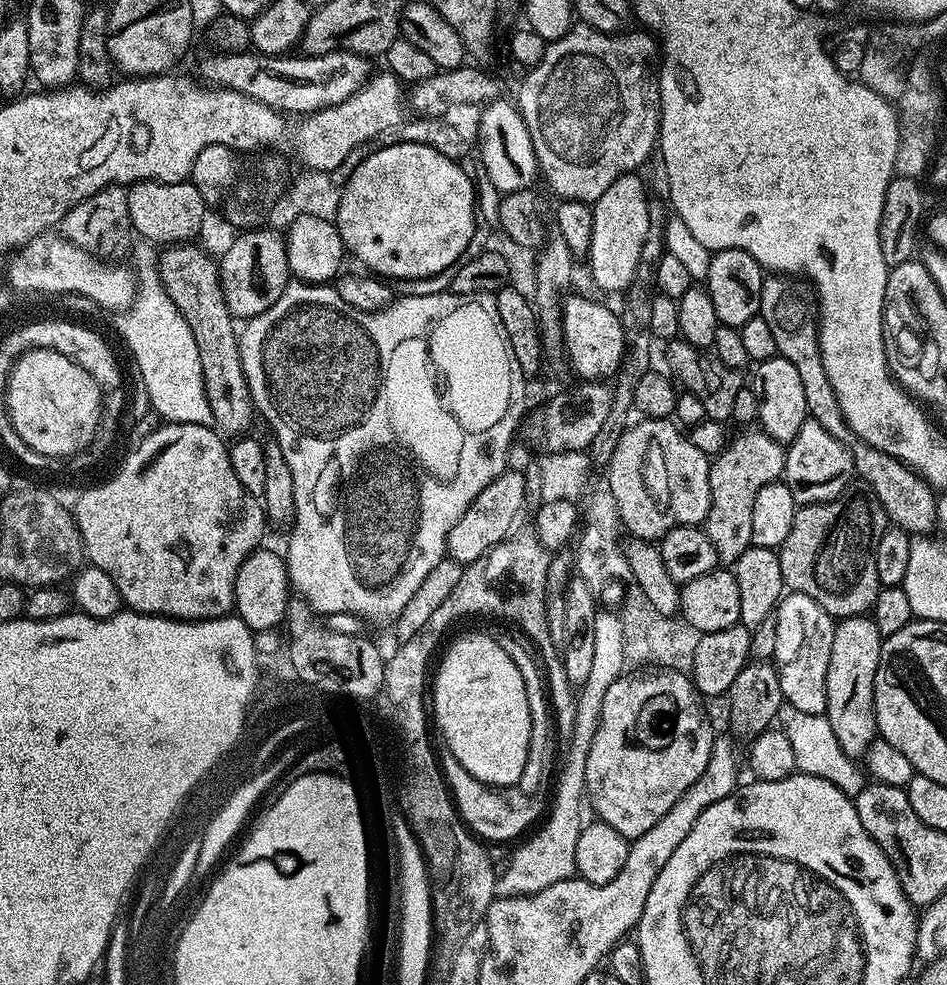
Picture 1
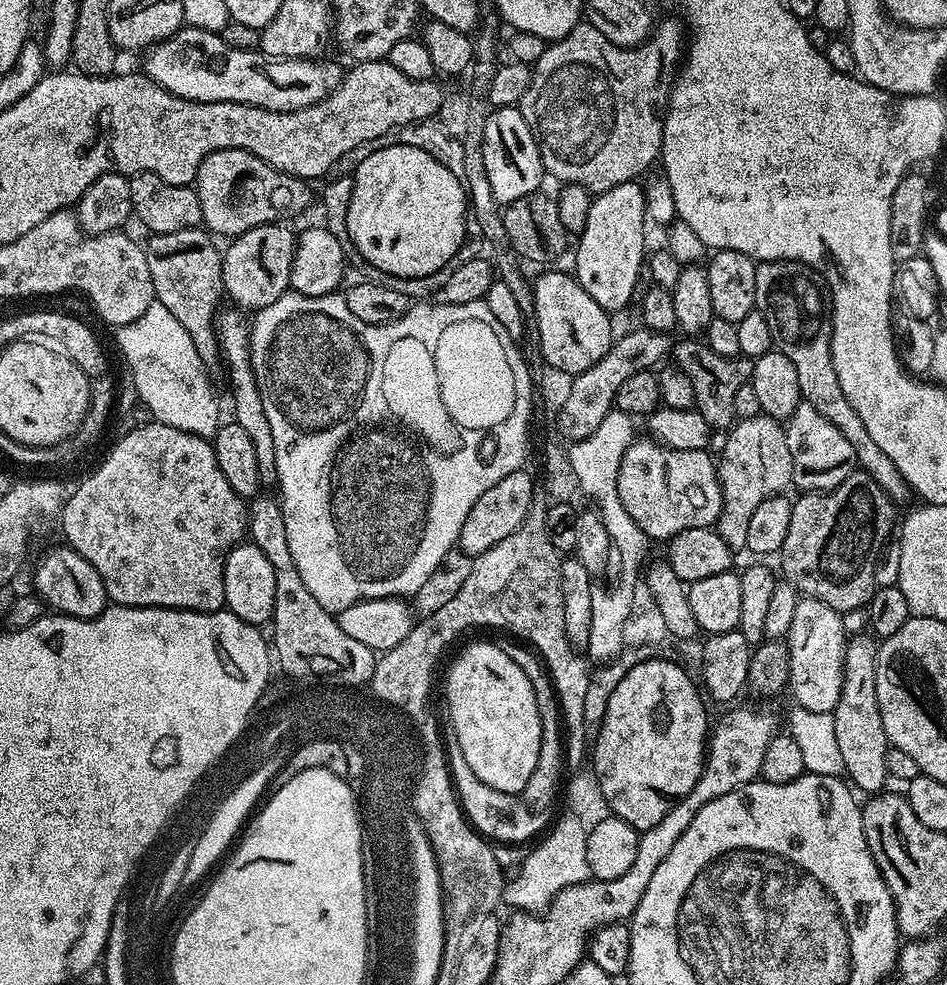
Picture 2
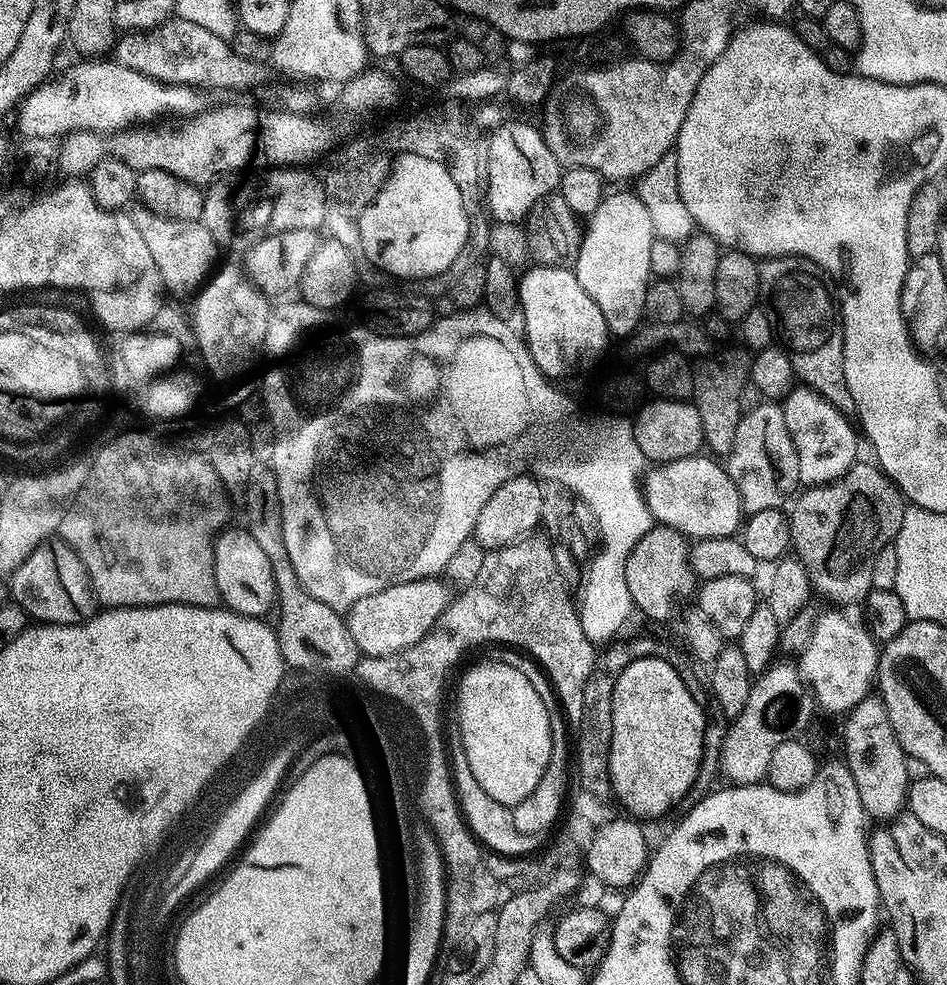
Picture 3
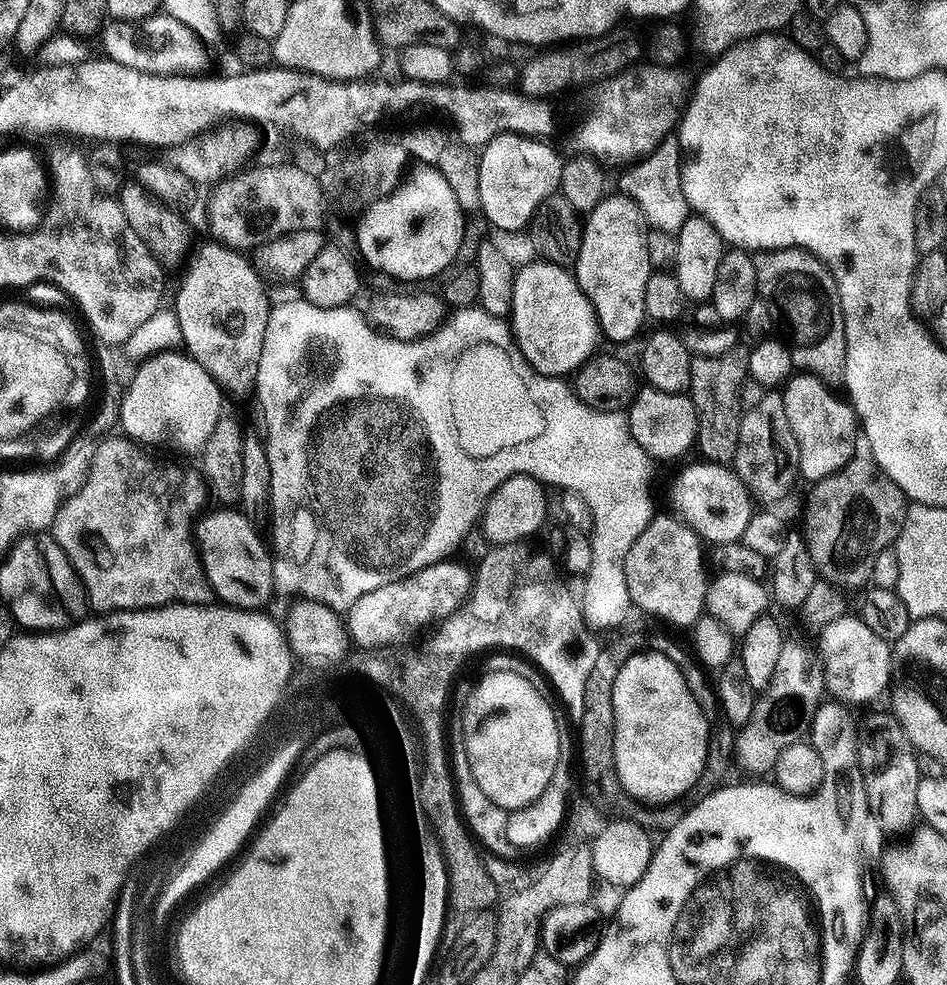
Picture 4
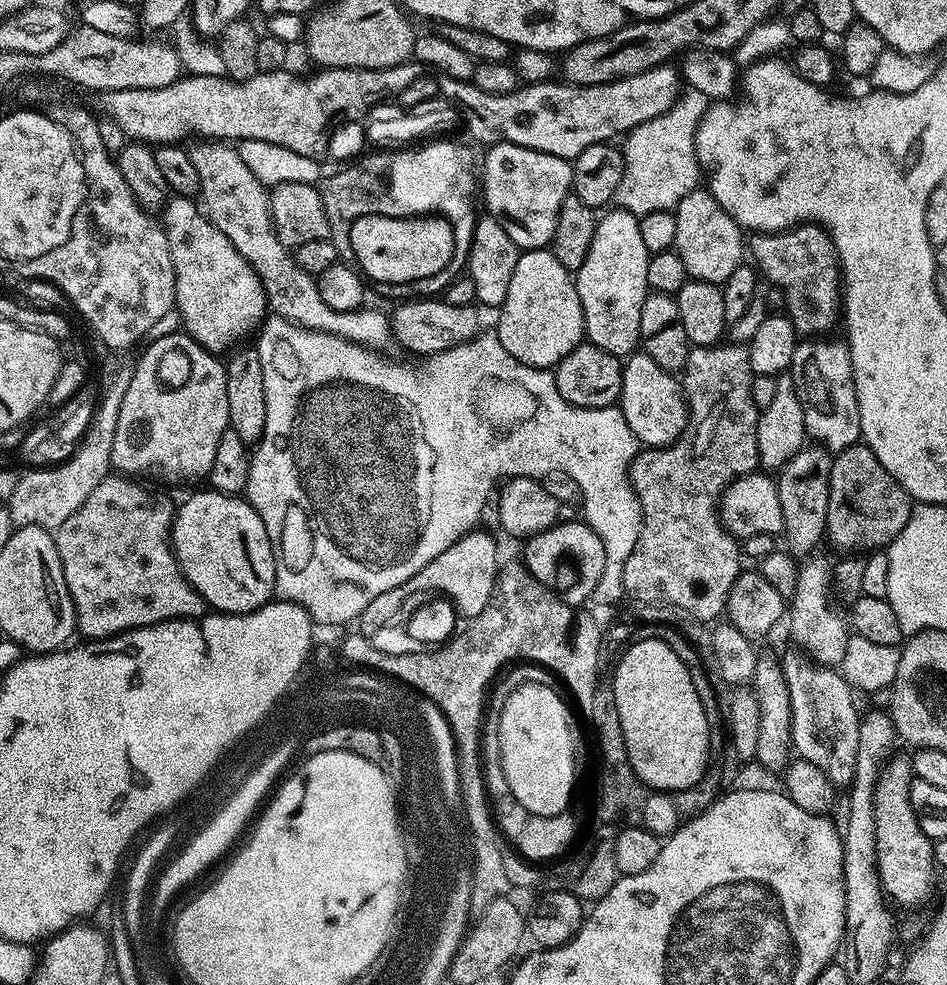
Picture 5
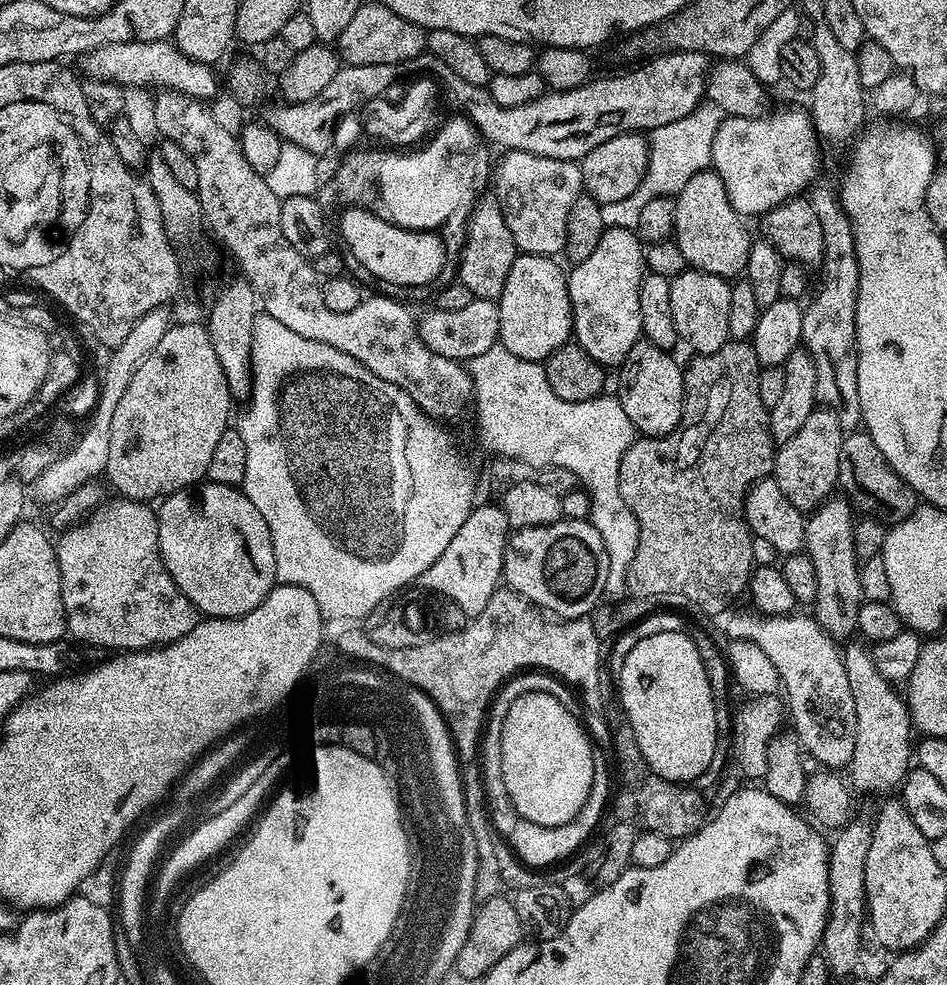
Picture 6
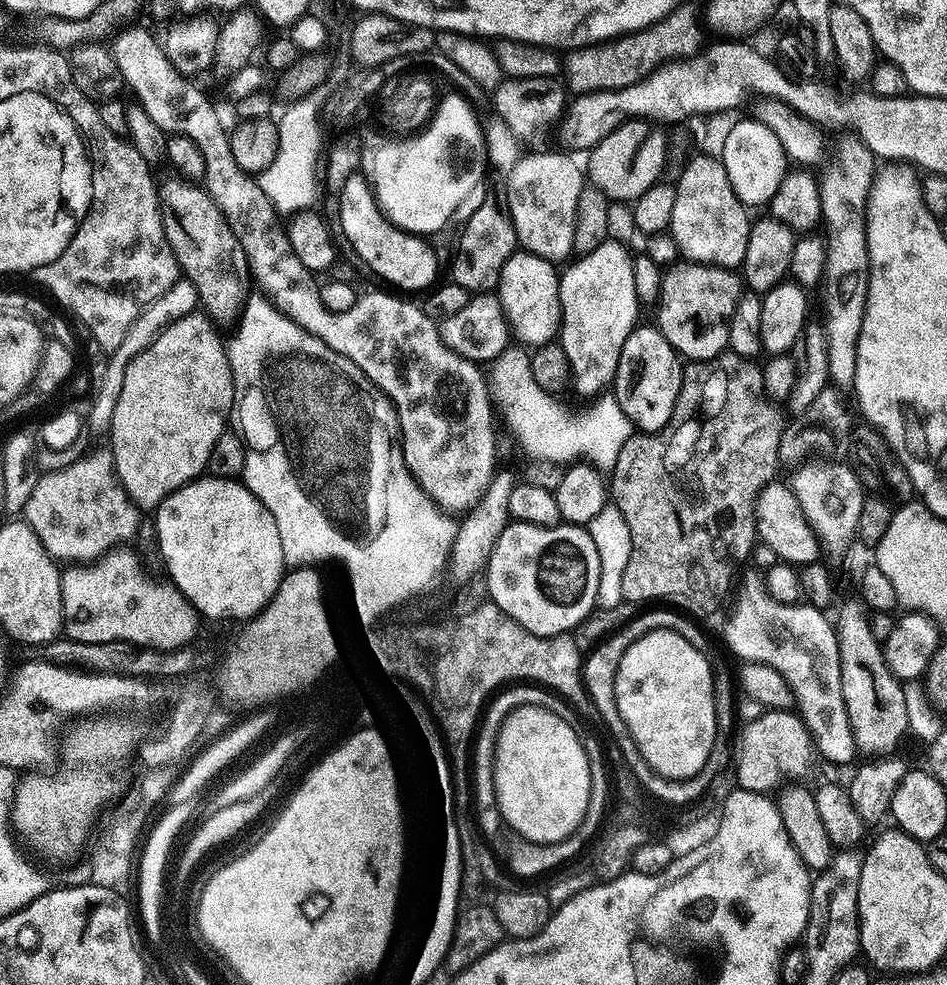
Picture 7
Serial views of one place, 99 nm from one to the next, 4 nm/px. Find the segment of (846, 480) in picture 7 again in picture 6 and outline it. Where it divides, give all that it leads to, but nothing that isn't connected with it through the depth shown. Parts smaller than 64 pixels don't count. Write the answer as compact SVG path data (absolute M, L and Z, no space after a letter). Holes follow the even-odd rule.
M834 499L824 500L807 517L804 525L804 542L806 554L814 566L814 578L817 579L814 619L833 640L844 642L851 637L848 635L853 635L856 632L858 610L862 603L862 597L860 594L860 570L852 537L853 505L851 503L848 505L844 500Z

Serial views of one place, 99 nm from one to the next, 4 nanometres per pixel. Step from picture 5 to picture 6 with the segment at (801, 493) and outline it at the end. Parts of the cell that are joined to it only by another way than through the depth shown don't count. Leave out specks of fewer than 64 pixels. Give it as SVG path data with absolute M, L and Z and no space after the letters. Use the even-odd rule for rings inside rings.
M816 408L793 438L779 443L773 455L772 479L778 482L778 488L795 508L803 512L813 511L833 493L831 490L838 472L842 470L840 450L843 437L844 429L837 416L828 409Z

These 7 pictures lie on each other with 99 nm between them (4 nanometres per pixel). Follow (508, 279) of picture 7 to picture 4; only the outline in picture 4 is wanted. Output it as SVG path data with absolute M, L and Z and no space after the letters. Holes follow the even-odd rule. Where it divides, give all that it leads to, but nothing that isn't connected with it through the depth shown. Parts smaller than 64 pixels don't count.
M543 258L517 271L510 327L528 365L543 376L571 377L597 351L596 343L602 340L596 312L575 275Z

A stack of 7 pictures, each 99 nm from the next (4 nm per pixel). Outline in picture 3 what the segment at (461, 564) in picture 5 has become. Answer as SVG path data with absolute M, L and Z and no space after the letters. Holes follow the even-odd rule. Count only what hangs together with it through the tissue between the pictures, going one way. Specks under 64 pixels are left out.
M433 578L391 584L374 594L366 594L366 598L358 598L358 602L347 609L350 638L354 638L365 657L397 656L402 650L414 646L414 642L421 640L434 626L448 605L450 593L447 591L449 589L441 579Z

